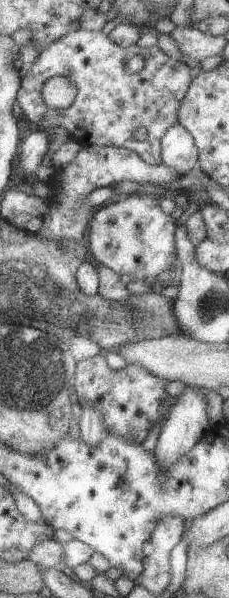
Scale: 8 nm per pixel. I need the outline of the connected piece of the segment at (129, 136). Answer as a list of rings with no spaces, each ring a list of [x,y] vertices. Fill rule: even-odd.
[[[77,30],[67,34],[43,51],[38,61],[28,67],[24,72],[23,88],[19,95],[20,106],[24,110],[24,117],[33,121],[41,129],[52,130],[56,126],[64,126],[72,134],[71,136],[84,144],[97,146],[125,147],[137,151],[152,165],[161,166],[164,163],[163,138],[177,124],[181,123],[180,110],[183,101],[187,98],[191,86],[193,86],[193,74],[191,66],[172,58],[161,50],[159,46],[142,47],[133,45],[129,48],[119,46],[110,35],[102,31]],[[140,55],[145,62],[145,68],[140,72],[129,69],[129,60]],[[57,75],[66,75],[73,78],[79,88],[79,98],[71,108],[55,108],[49,106],[45,100],[44,90],[47,81],[57,78]],[[137,128],[147,130],[147,138],[140,141],[135,136]]]

